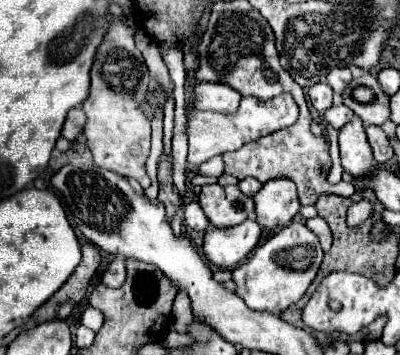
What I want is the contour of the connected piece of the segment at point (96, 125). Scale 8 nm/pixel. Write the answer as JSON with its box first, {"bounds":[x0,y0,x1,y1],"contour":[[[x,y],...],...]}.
{"bounds":[83,19,151,189],"contour":[[[113,19],[109,23],[109,31],[91,69],[91,91],[83,103],[83,111],[87,115],[83,133],[87,137],[87,149],[91,151],[97,167],[123,177],[133,177],[143,189],[147,189],[151,183],[145,173],[145,161],[151,145],[151,119],[143,111],[143,105],[147,101],[151,77],[141,51],[135,47],[133,35],[135,29],[127,19]]]}

